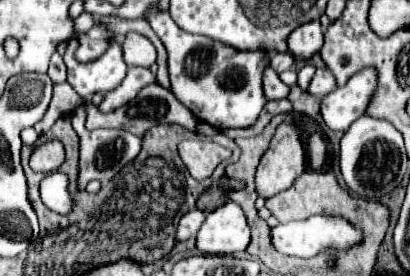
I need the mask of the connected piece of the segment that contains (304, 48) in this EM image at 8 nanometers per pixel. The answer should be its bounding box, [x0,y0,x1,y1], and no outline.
[289,21,323,59]

